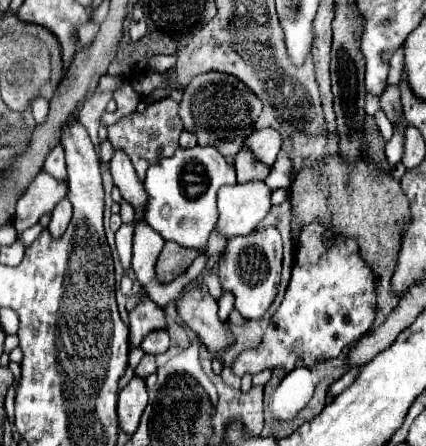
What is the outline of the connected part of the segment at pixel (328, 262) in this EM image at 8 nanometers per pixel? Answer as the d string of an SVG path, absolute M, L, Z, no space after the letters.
M310 224L300 232L300 246L284 302L272 316L274 320L262 344L256 350L242 352L232 364L232 372L242 378L246 372L256 374L276 366L294 370L296 364L312 366L316 360L336 358L344 346L368 332L374 322L374 302L374 274L358 258L356 242L338 240L326 248L324 226Z

